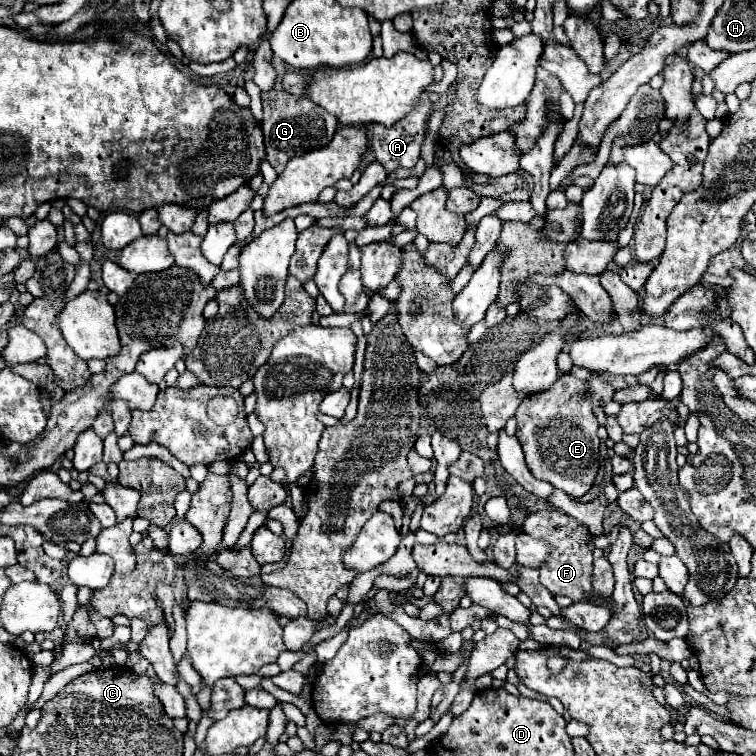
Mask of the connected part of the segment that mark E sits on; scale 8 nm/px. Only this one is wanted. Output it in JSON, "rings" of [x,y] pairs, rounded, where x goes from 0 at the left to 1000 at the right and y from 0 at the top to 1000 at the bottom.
{"rings":[[[754,493],[743,496],[722,517],[709,517],[701,525],[696,525],[688,533],[688,538],[683,541],[683,554],[685,554],[685,573],[683,573],[683,578],[688,581],[688,589],[693,594],[696,615],[701,620],[701,626],[709,634],[725,636],[735,647],[743,647],[754,657],[762,657],[762,660],[780,649],[780,644],[786,642],[786,634],[791,628],[791,620],[794,620],[794,581],[788,575],[788,570],[791,570],[791,554],[786,552],[783,541],[791,533],[802,536],[804,530],[810,530],[810,522],[812,522],[810,507],[799,504],[788,493],[783,493],[783,499],[780,499],[778,507],[780,507],[780,515],[783,515],[780,525],[772,522],[772,504],[762,501]]]}

